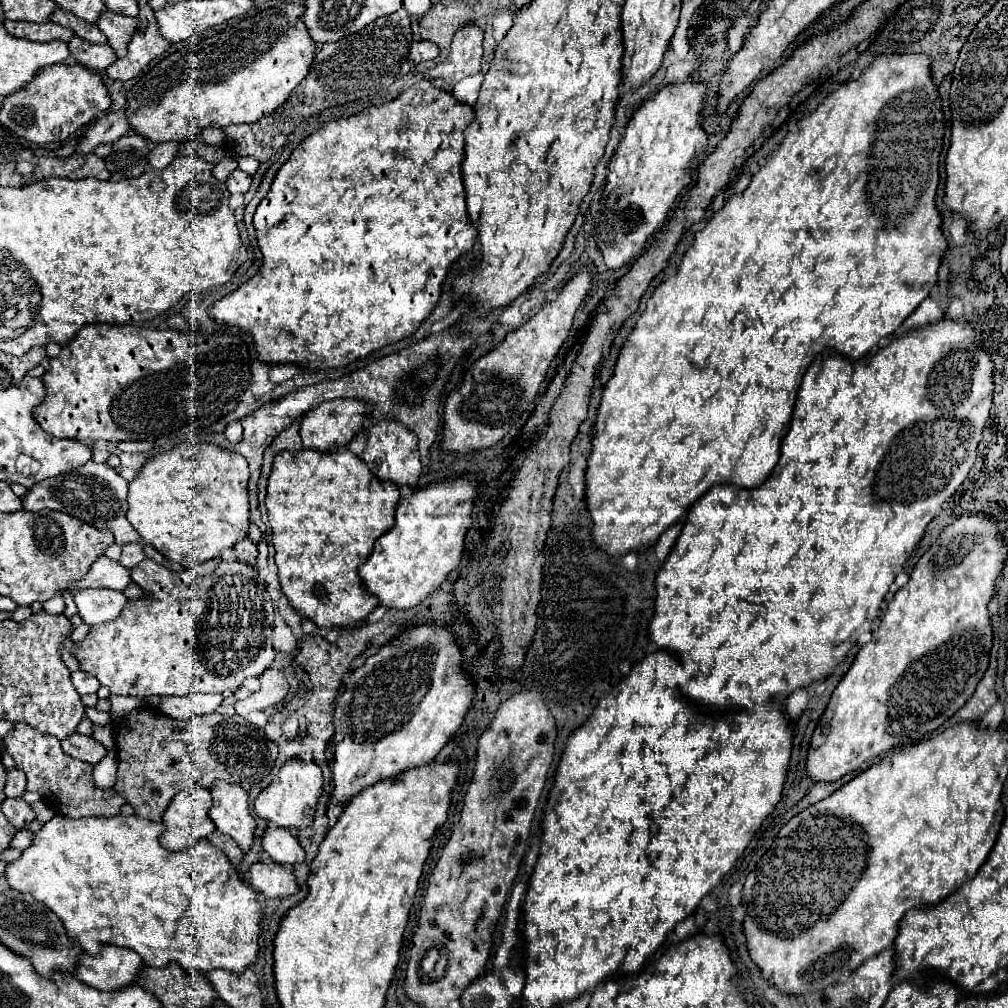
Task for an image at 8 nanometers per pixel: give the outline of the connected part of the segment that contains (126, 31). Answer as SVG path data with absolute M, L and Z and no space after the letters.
M104 11L98 19L98 27L108 37L110 47L116 51L118 57L126 57L126 47L136 33L138 17L126 17L112 11Z

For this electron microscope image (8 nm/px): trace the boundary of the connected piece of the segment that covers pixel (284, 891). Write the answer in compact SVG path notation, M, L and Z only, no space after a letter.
M254 863L250 865L250 885L264 893L268 899L284 899L288 895L298 893L298 883L286 867L278 863Z

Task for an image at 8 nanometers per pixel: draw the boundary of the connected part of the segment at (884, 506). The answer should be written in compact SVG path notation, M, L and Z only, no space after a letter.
M940 319L936 323L912 329L896 337L890 345L882 347L870 359L848 359L838 351L824 349L810 363L794 409L792 425L782 441L780 461L768 479L754 489L736 485L712 485L688 511L688 519L670 551L668 561L656 579L656 611L650 621L650 639L658 649L673 651L678 655L676 685L680 693L700 707L708 709L738 709L758 705L766 699L786 699L798 687L810 687L814 681L828 677L846 653L852 649L860 633L872 629L888 587L894 583L896 573L902 569L908 555L924 535L926 525L936 517L940 507L956 493L966 481L974 465L978 445L982 441L984 425L990 417L994 397L994 363L990 353L978 341L974 327L966 321Z

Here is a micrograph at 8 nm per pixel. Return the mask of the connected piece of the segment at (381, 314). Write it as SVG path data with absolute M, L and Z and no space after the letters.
M422 79L416 85L412 85L408 91L404 91L400 97L396 97L394 101L384 103L380 107L364 109L362 113L346 119L330 121L322 125L318 131L314 131L310 137L306 137L292 151L290 159L280 167L280 171L274 177L274 185L266 195L266 201L262 201L262 205L258 205L254 213L256 239L264 257L262 267L252 279L248 279L234 293L216 301L210 309L210 317L216 323L240 327L244 333L248 333L254 339L254 351L258 353L260 361L268 365L292 363L308 371L346 367L348 363L362 359L372 351L396 343L408 337L408 333L416 331L416 327L432 313L434 305L438 303L442 281L446 279L448 267L456 261L458 255L472 251L474 247L476 229L472 227L466 215L464 183L460 173L460 165L464 161L464 129L470 125L472 119L474 119L472 107L458 103L450 95L450 91L436 89L432 87L432 81Z

